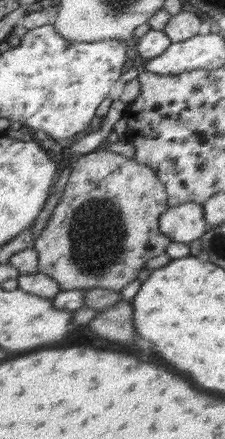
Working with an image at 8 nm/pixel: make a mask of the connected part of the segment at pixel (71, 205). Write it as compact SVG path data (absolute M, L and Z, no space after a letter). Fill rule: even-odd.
M94 150L76 157L72 172L60 202L40 236L31 244L38 254L38 270L55 279L64 291L101 287L118 291L136 279L138 271L152 257L162 255L172 243L160 234L159 217L170 208L167 190L156 171L146 164L128 160L121 154L106 150Z

